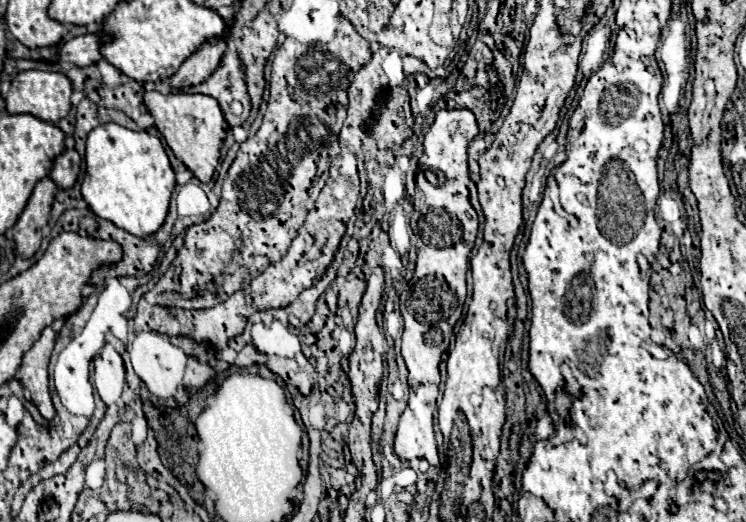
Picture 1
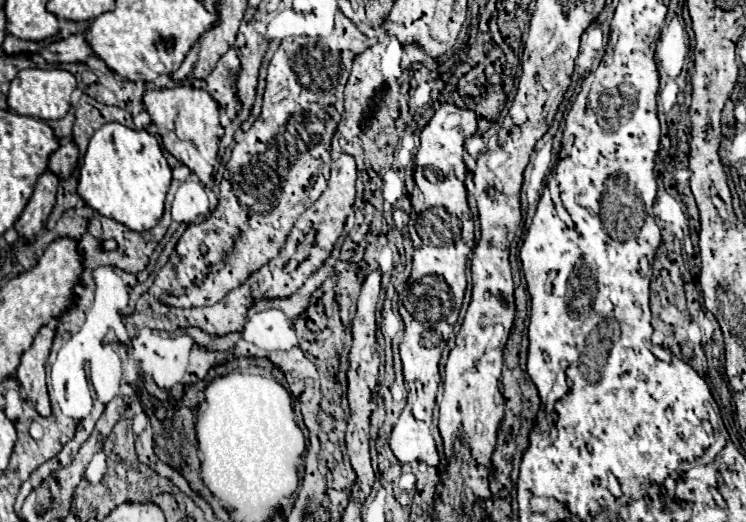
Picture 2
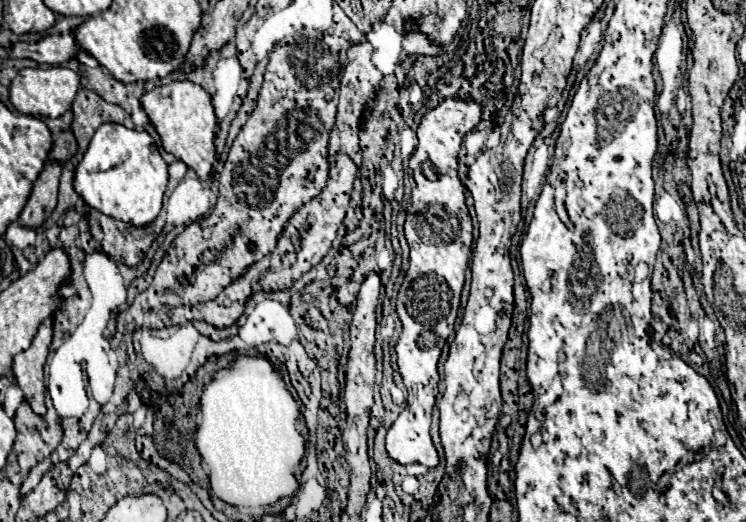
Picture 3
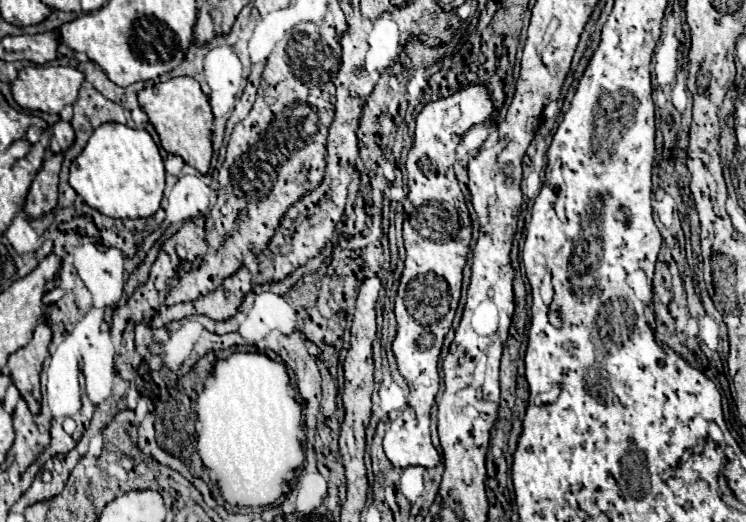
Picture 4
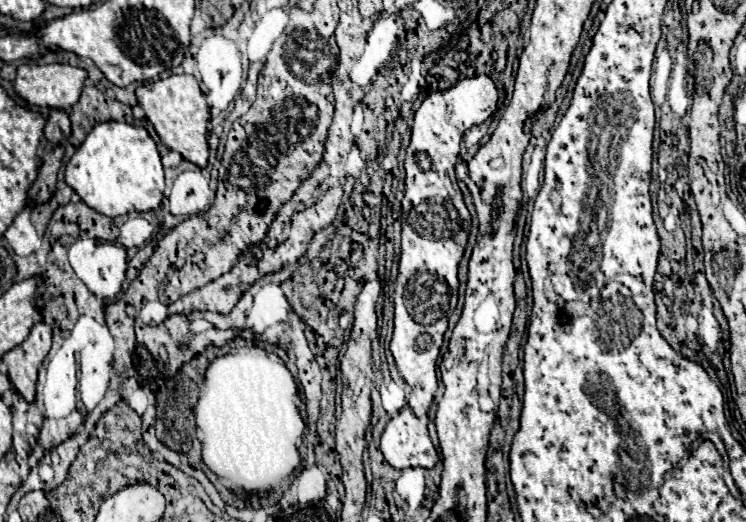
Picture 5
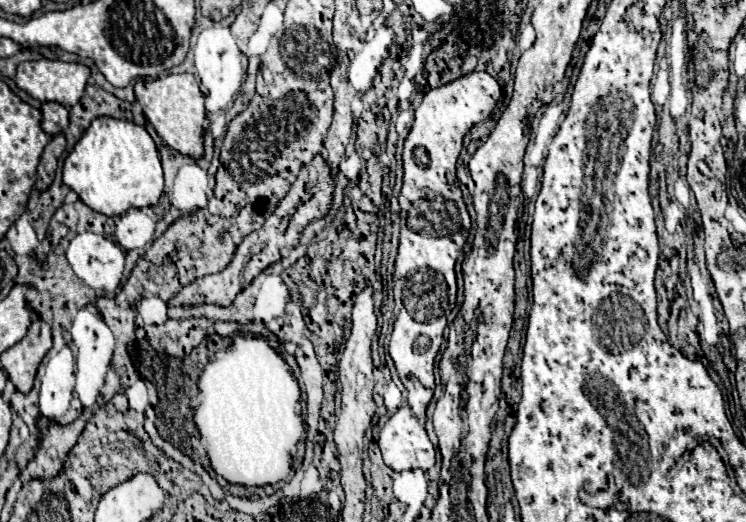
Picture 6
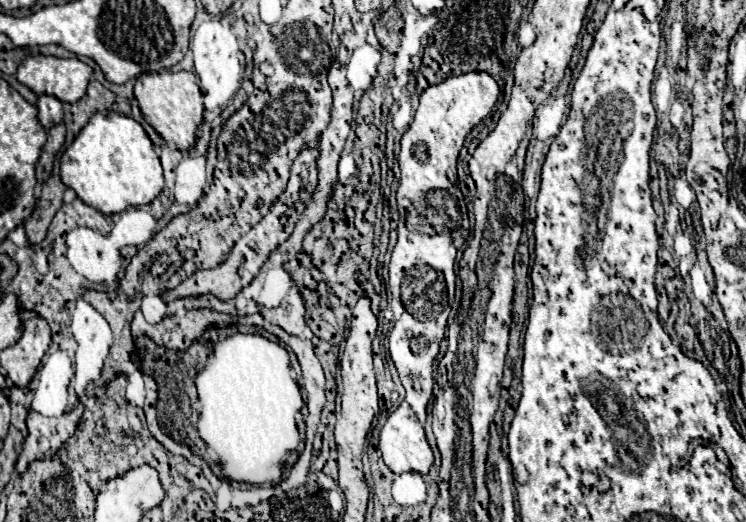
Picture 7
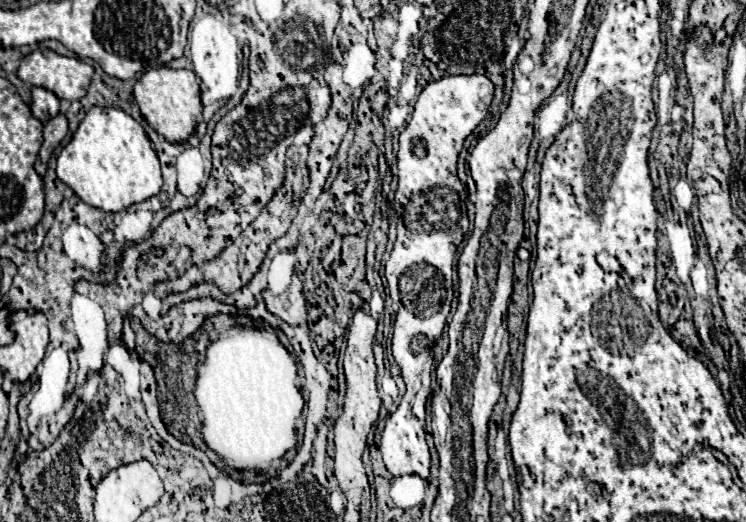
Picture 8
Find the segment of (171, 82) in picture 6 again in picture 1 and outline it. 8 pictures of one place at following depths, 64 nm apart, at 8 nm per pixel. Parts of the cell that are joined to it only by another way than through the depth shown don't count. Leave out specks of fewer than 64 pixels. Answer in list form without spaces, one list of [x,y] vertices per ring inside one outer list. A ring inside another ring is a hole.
[[[182,90],[160,94],[160,92],[146,92],[144,104],[152,118],[156,120],[158,132],[164,136],[168,148],[174,152],[174,156],[186,164],[194,172],[194,176],[208,184],[214,176],[214,170],[218,166],[220,158],[220,146],[226,136],[224,130],[224,114],[218,106],[218,102],[206,94],[188,94]]]

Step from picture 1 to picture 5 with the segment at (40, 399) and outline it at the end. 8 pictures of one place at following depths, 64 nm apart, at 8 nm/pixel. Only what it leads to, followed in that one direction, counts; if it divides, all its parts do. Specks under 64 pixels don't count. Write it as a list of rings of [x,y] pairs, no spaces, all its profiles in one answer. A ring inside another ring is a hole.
[[[44,322],[32,326],[30,336],[16,348],[4,354],[2,362],[8,366],[8,376],[14,388],[28,400],[34,400],[36,376],[42,360],[50,352],[52,344],[52,328]]]

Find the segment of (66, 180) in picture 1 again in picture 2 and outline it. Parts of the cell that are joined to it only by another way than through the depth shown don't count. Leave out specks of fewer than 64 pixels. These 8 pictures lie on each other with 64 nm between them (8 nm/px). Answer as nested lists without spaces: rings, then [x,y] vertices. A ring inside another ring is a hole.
[[[70,140],[70,142],[62,144],[56,152],[52,152],[52,156],[50,156],[50,170],[56,172],[60,178],[66,178],[66,176],[70,176],[72,168],[76,166],[76,162],[78,162],[78,148]]]

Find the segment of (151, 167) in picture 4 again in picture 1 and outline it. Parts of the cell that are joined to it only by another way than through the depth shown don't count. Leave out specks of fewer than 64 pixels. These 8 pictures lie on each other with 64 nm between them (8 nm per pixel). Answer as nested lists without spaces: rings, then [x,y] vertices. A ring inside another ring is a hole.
[[[100,124],[90,132],[86,142],[86,174],[80,192],[96,216],[114,222],[134,236],[154,234],[166,220],[174,184],[174,170],[158,136],[150,136],[144,130],[134,132],[120,124]]]

